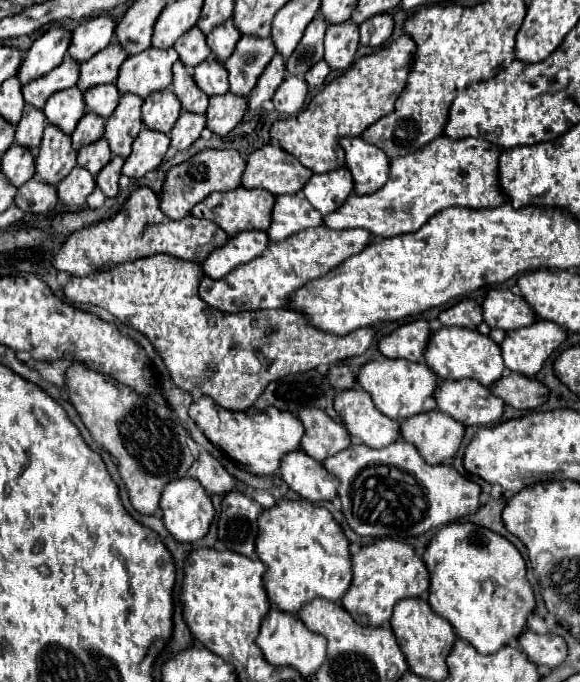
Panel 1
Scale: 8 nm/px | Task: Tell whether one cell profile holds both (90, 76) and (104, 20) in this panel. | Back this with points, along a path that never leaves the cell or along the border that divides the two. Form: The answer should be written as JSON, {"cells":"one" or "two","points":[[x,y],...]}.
{"cells":"two","points":[[80,64],[88,61],[93,55],[96,55],[115,41]]}

